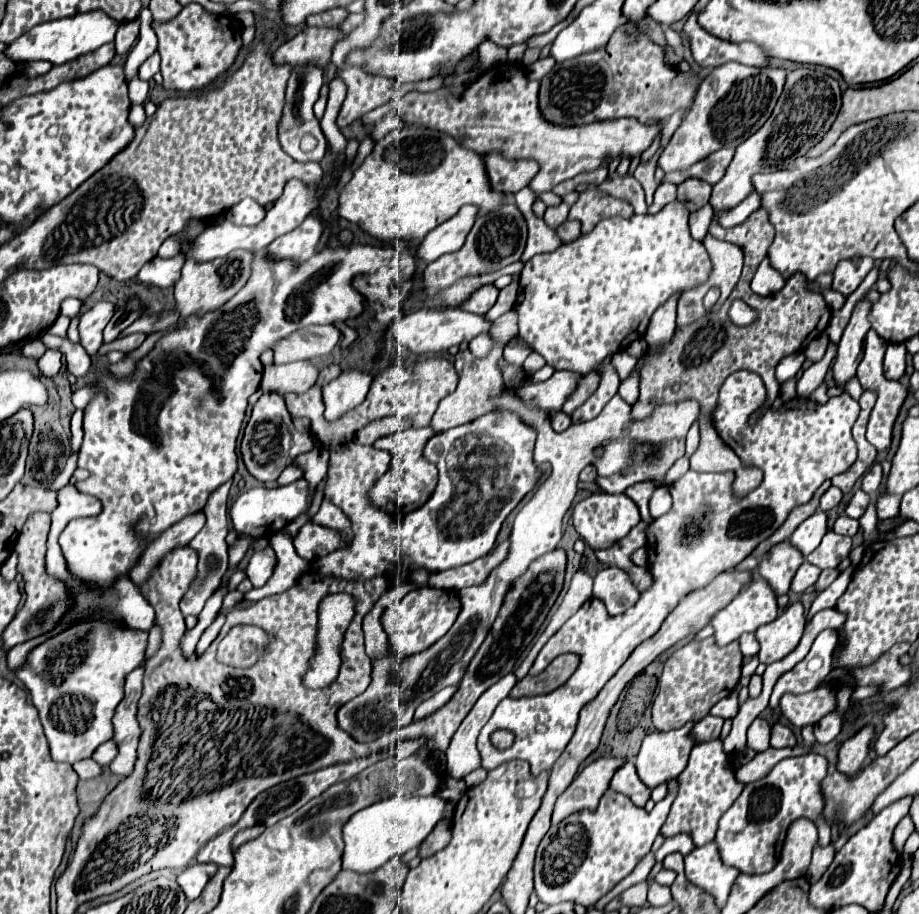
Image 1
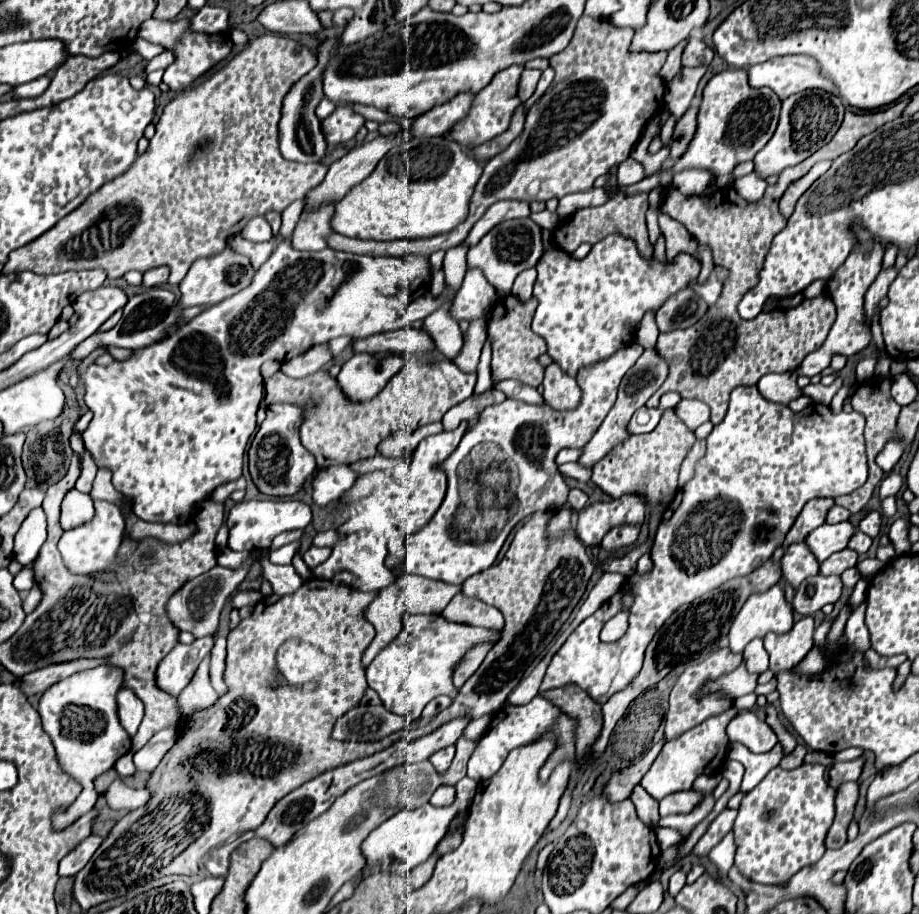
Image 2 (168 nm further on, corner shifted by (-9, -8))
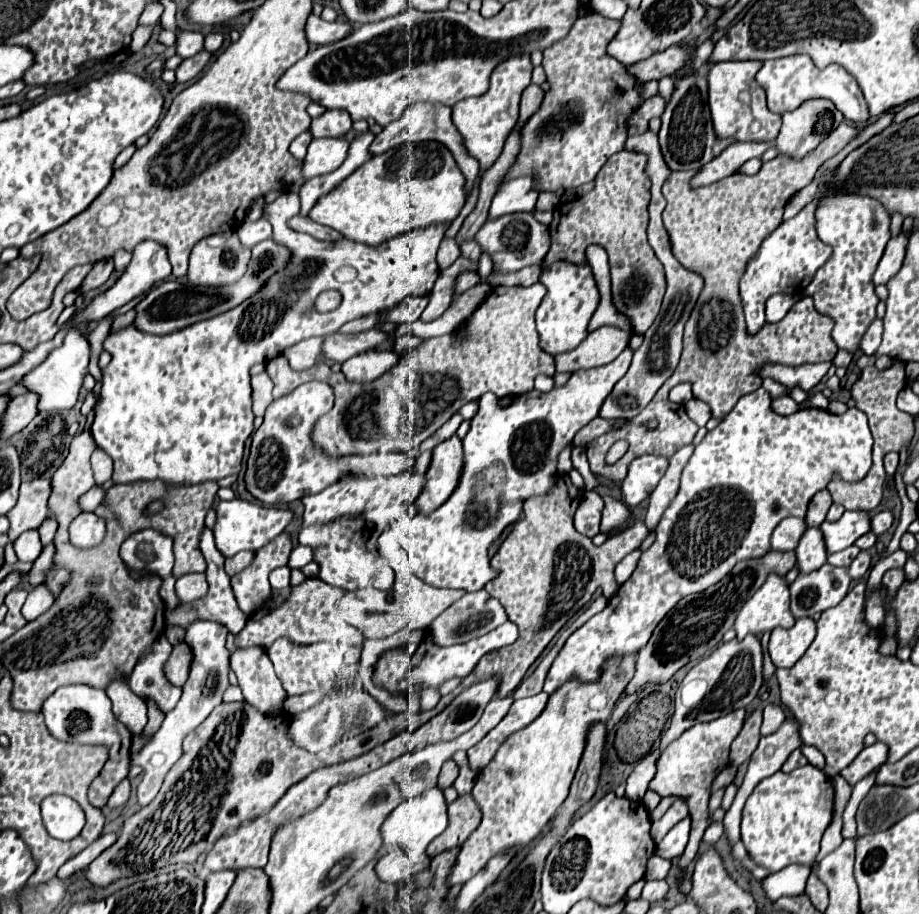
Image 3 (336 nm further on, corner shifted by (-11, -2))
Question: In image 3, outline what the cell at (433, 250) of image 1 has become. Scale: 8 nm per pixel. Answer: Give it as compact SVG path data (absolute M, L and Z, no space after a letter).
M527 176L515 178L499 186L491 208L489 208L489 220L495 220L505 214L513 212L533 212L537 202L537 192L533 190L533 182Z

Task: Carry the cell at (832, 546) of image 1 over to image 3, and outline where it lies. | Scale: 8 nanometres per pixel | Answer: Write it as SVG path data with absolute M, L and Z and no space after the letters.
M849 546L849 548L841 550L841 552L829 554L829 556L827 556L827 562L829 562L831 566L849 566L849 564L855 560L857 554L859 554L859 548L857 548L857 546Z

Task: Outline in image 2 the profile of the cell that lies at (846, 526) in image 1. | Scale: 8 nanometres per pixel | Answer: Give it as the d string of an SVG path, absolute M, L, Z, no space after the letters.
M857 530L855 536L849 540L849 548L855 550L855 552L859 552L859 554L865 554L865 552L869 550L869 546L871 546L871 538L865 536L865 534L861 534L859 530Z

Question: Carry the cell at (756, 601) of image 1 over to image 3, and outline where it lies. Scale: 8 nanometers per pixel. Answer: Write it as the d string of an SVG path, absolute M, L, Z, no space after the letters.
M771 574L765 584L743 604L735 620L737 640L743 640L747 634L765 634L773 628L791 628L795 624L793 614L789 612L789 586L777 574Z

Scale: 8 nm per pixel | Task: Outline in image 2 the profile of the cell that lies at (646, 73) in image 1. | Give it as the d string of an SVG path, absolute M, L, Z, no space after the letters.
M581 16L571 44L549 58L549 66L555 70L551 86L527 112L523 132L507 150L485 164L483 176L479 178L469 202L469 214L465 222L455 226L451 232L423 240L393 242L369 242L331 232L327 236L327 246L369 256L431 256L437 250L449 250L461 244L485 210L499 200L547 202L549 198L559 200L565 194L593 188L593 182L599 176L629 158L633 144L639 140L647 120L657 114L659 100L663 100L665 94L659 70L665 64L667 52L629 56L631 38L633 28L617 28L609 24L609 20Z

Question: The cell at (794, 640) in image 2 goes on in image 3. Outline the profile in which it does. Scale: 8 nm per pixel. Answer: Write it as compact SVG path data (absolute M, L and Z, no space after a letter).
M799 618L793 628L775 628L769 640L769 654L777 668L791 668L815 640L815 620Z

